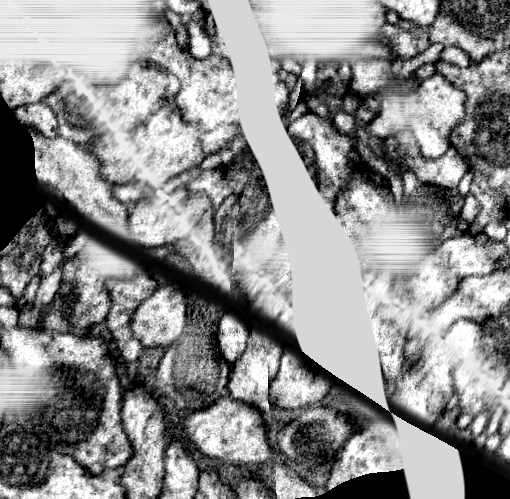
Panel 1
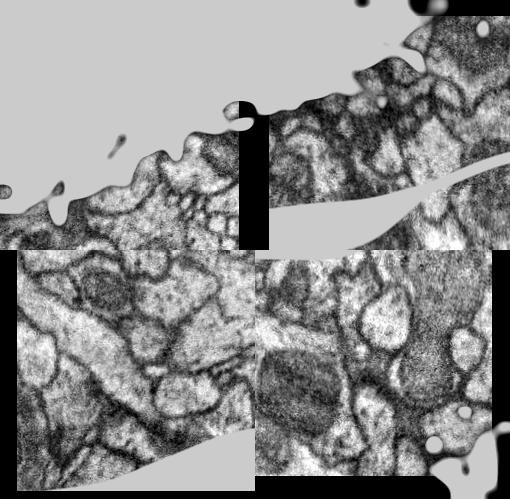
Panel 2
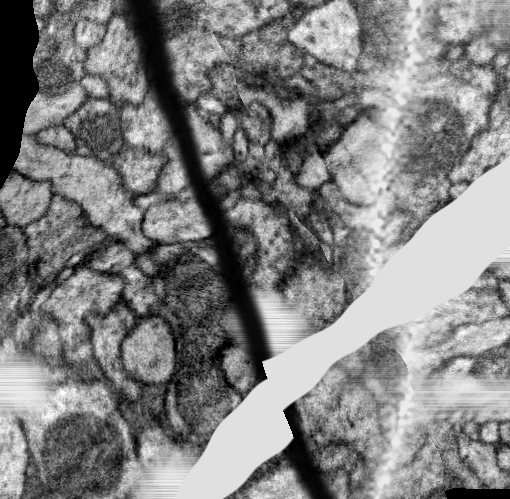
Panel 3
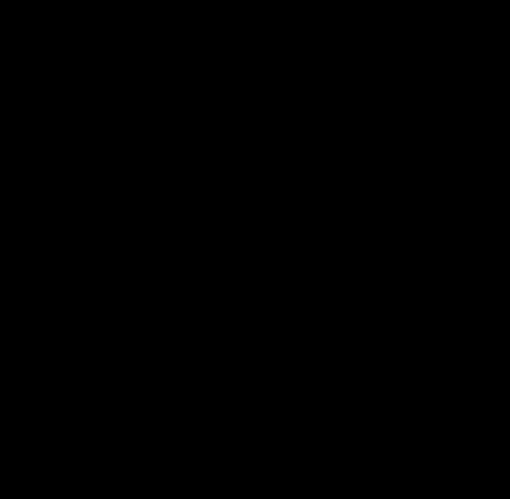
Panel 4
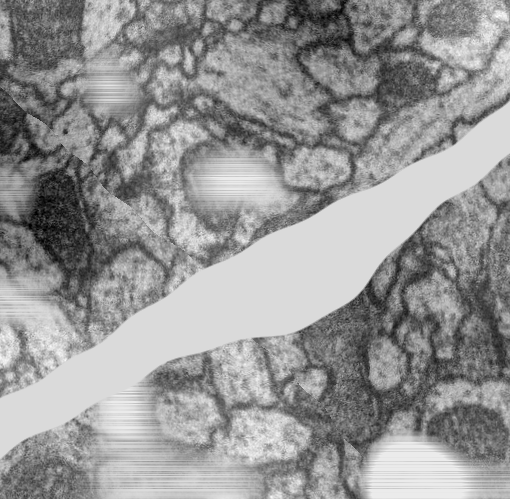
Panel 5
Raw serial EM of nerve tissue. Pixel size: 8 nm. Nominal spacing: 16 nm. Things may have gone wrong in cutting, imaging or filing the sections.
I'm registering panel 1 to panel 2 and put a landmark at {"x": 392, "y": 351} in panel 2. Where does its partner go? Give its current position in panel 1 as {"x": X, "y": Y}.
{"x": 165, "y": 345}

